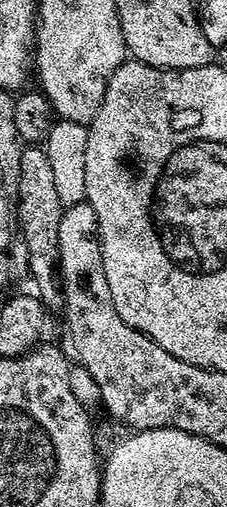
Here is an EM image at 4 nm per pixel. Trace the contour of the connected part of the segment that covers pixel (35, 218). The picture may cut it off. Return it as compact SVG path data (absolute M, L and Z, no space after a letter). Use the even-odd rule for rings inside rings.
M24 147L17 195L17 232L25 242L25 250L29 250L27 276L35 283L34 291L44 305L58 305L63 299L63 275L59 269L57 234L65 206L57 194L57 186L53 186L53 169L49 167L49 158L42 147Z

